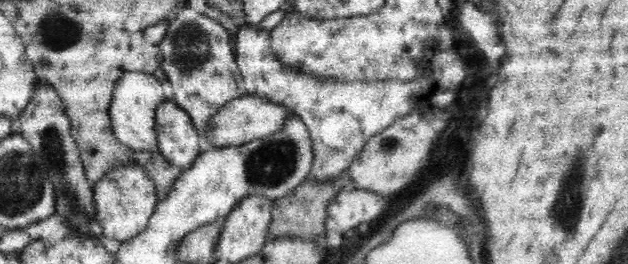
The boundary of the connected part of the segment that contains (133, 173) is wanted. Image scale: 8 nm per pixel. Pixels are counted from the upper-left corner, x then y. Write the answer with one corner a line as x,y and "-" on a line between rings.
136,161
114,168
93,187
93,204
101,232
105,238
120,242
129,241
148,228
149,219
159,200
154,181

